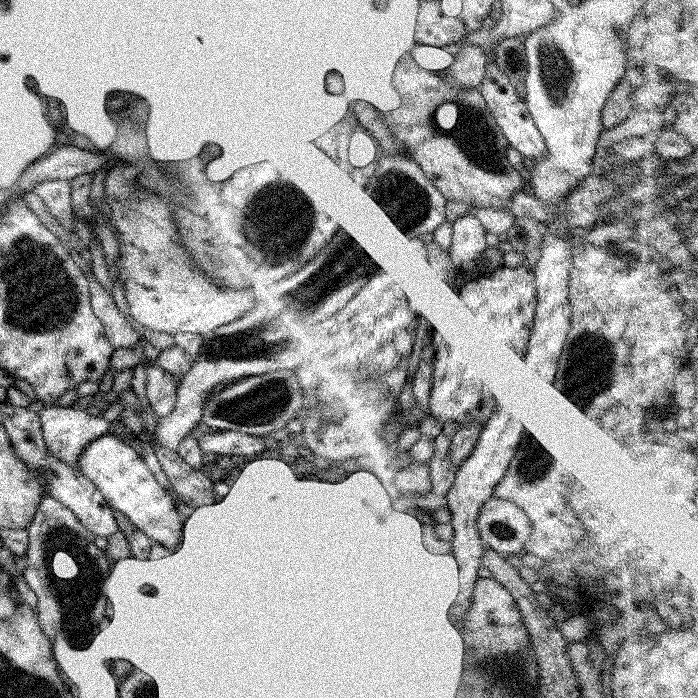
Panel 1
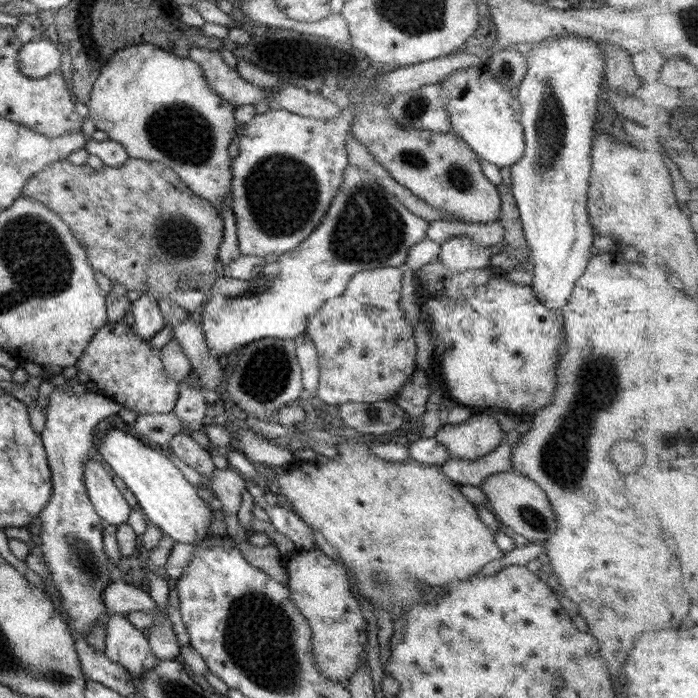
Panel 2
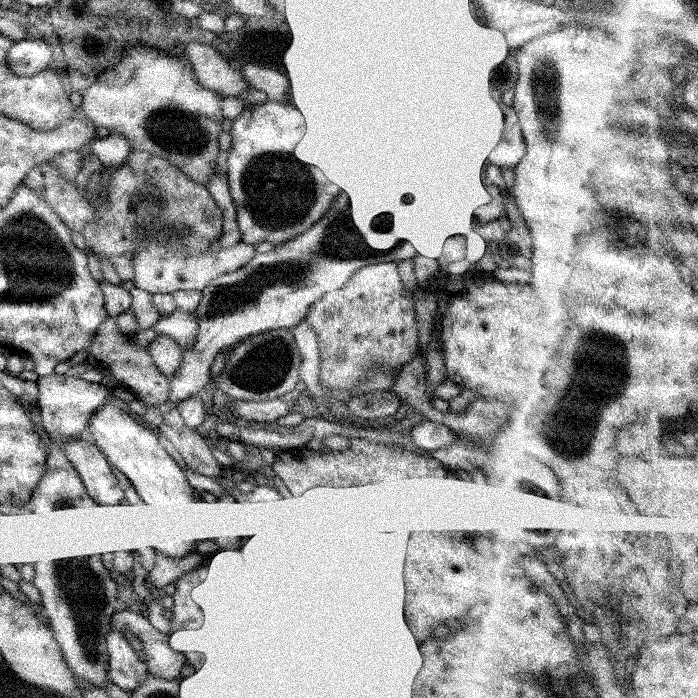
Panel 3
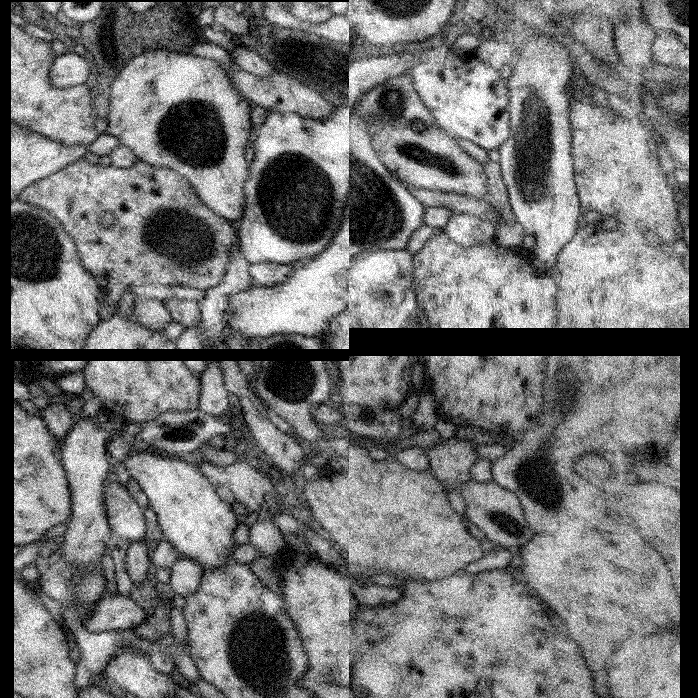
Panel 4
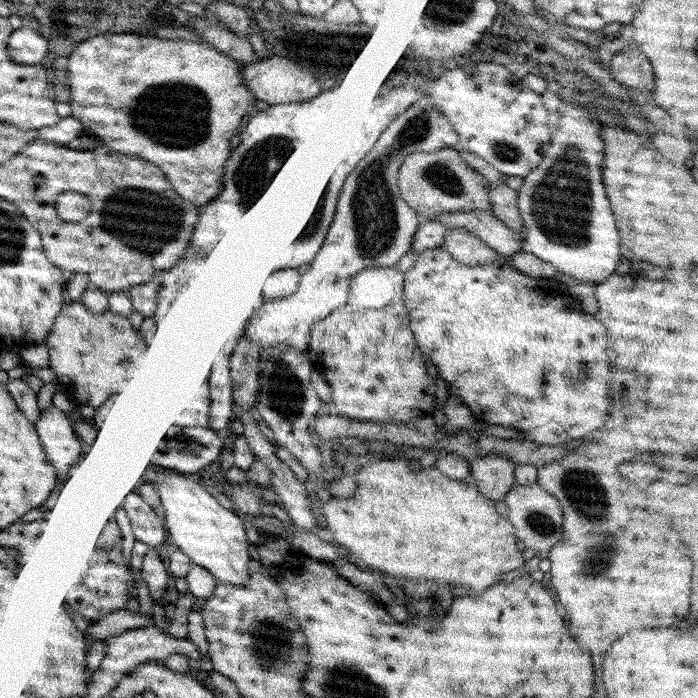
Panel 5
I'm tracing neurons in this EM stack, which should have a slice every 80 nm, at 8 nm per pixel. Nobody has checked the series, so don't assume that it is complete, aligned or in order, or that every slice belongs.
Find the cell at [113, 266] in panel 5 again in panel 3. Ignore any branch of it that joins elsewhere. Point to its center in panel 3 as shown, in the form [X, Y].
[187, 219]

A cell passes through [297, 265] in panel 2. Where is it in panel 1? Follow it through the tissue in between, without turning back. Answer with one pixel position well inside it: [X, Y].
[275, 335]

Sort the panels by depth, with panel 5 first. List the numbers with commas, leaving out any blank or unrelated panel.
5, 4, 2, 3, 1

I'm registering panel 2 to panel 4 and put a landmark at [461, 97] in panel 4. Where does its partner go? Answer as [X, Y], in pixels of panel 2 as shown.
[475, 109]

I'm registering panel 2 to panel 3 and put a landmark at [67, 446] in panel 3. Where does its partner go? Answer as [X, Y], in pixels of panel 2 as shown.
[70, 461]

